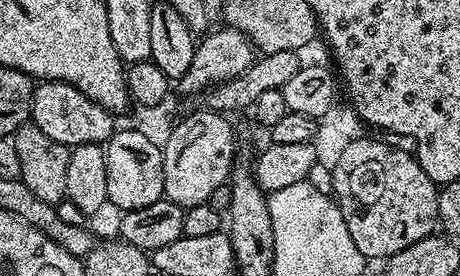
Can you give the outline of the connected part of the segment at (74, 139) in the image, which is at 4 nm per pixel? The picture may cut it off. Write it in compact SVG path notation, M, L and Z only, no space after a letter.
M45 80L36 83L31 107L30 123L41 130L41 134L49 134L53 142L61 142L68 146L76 144L101 144L106 145L107 140L117 130L116 117L105 106L93 102L77 90L77 86L66 84L60 80Z

